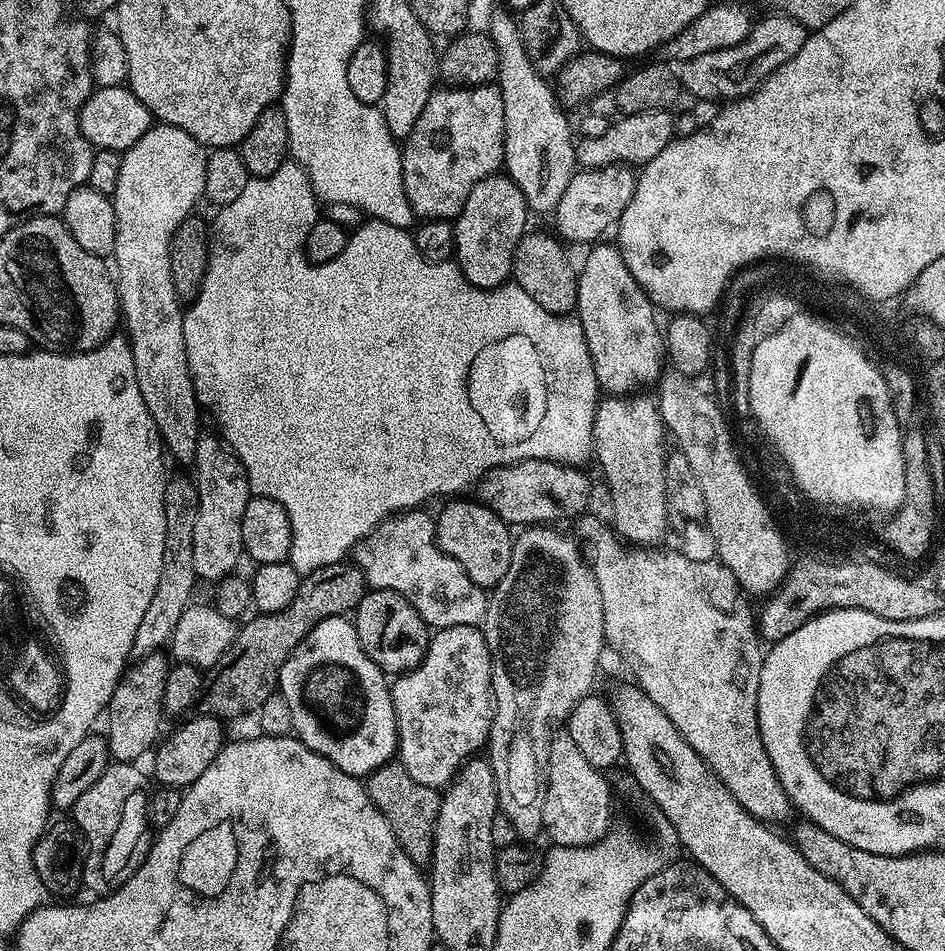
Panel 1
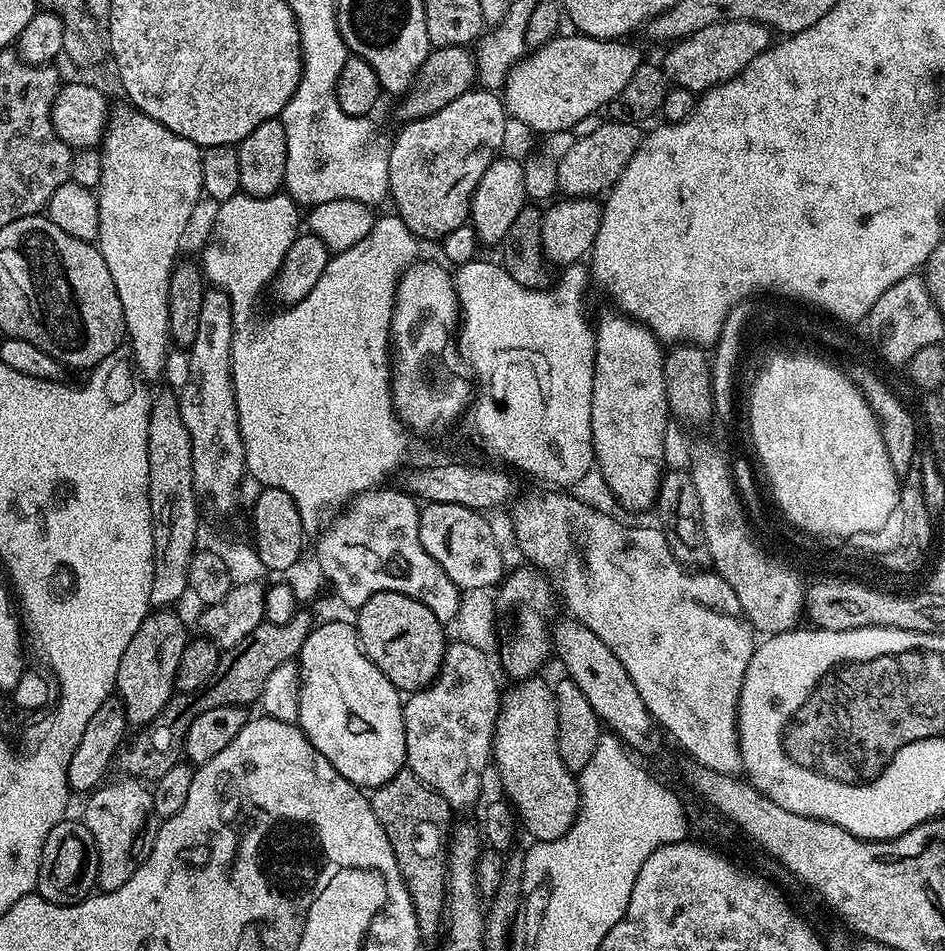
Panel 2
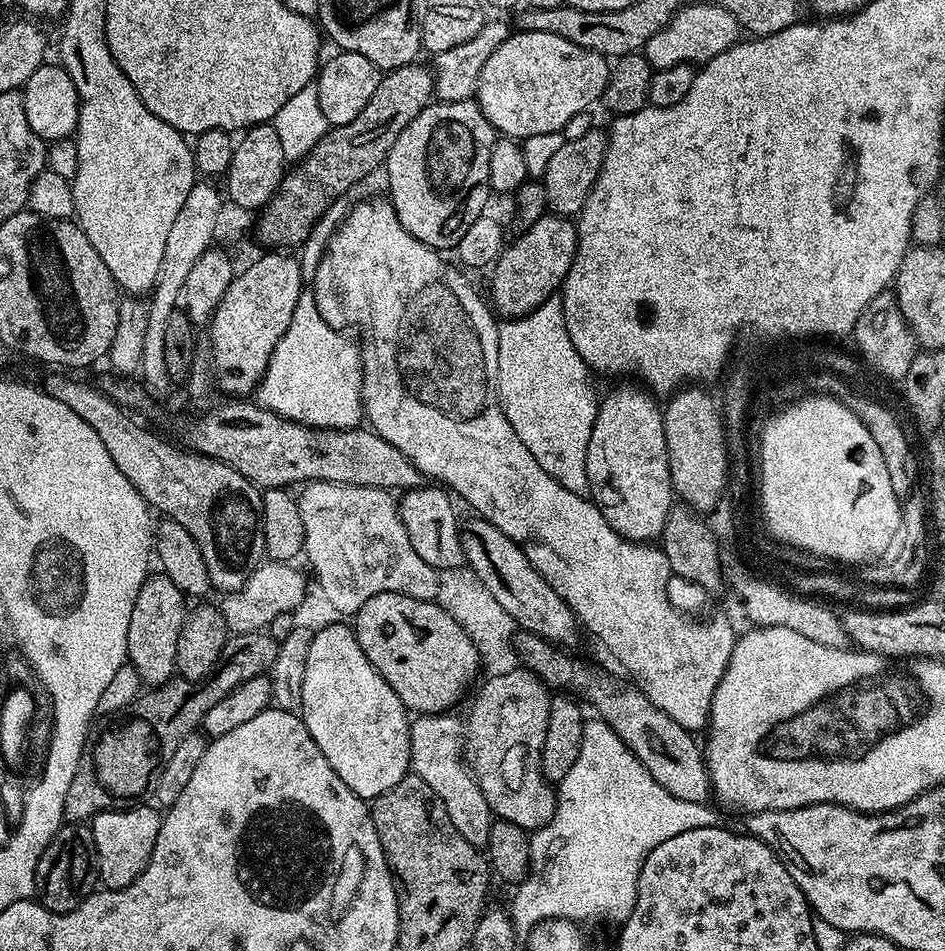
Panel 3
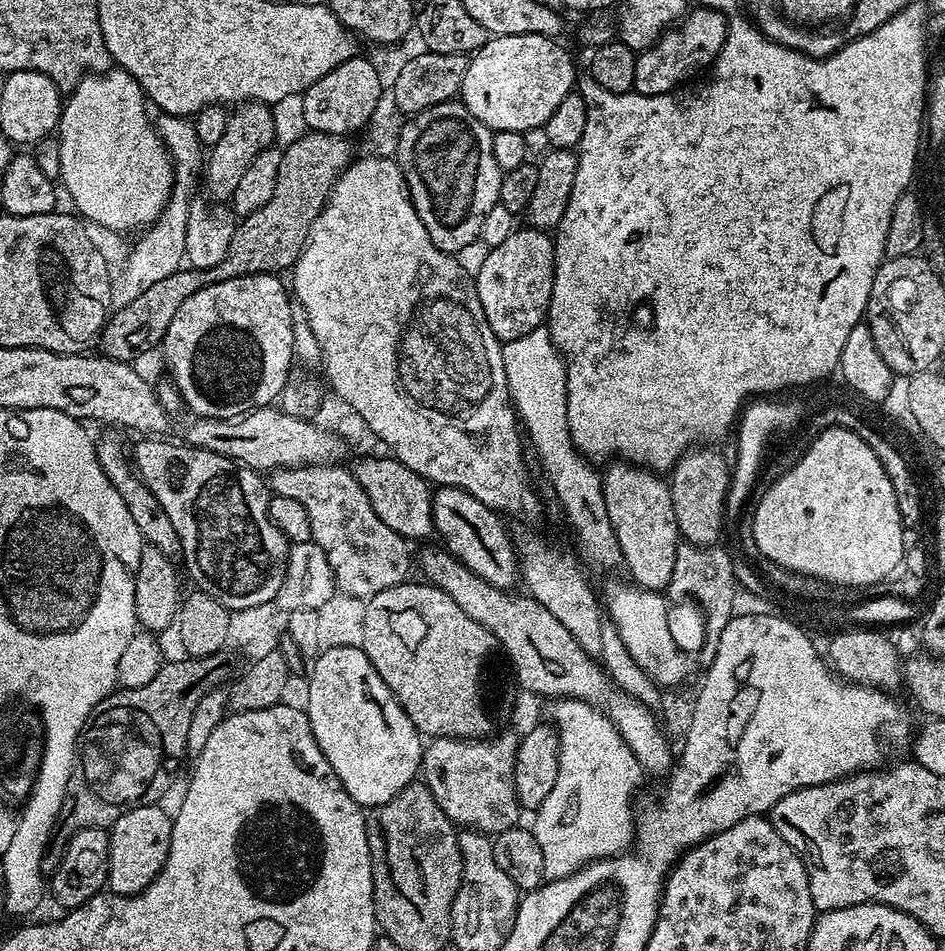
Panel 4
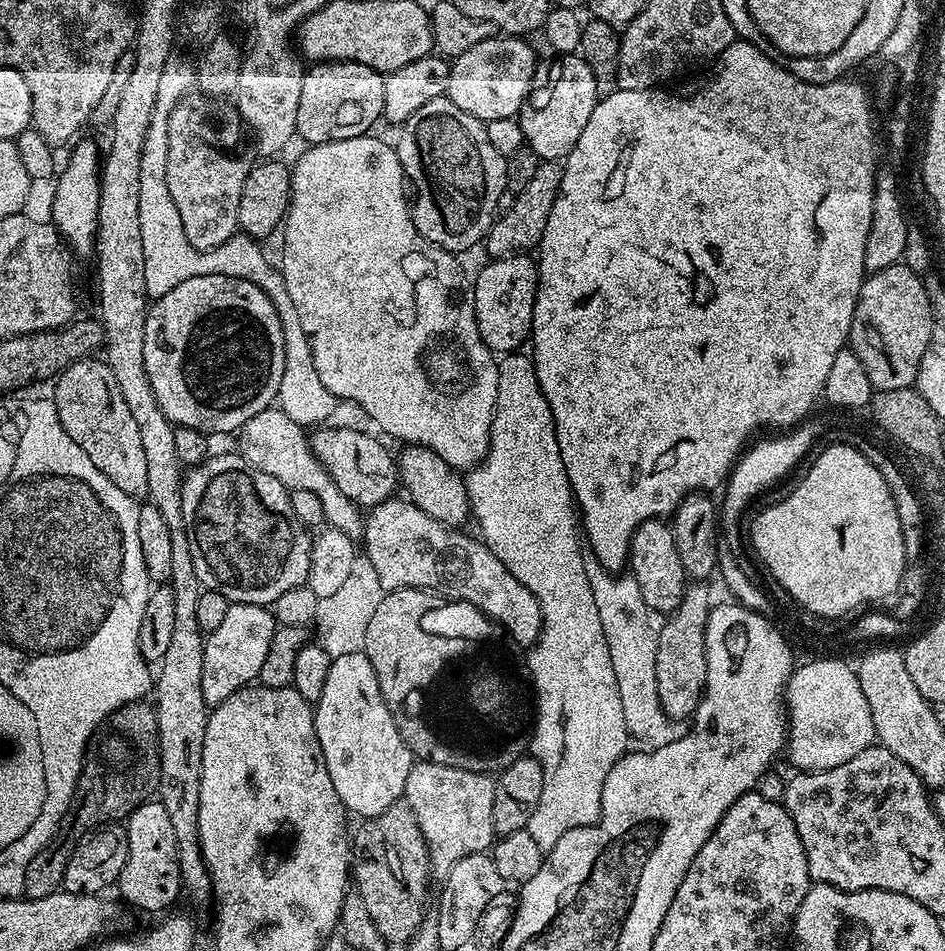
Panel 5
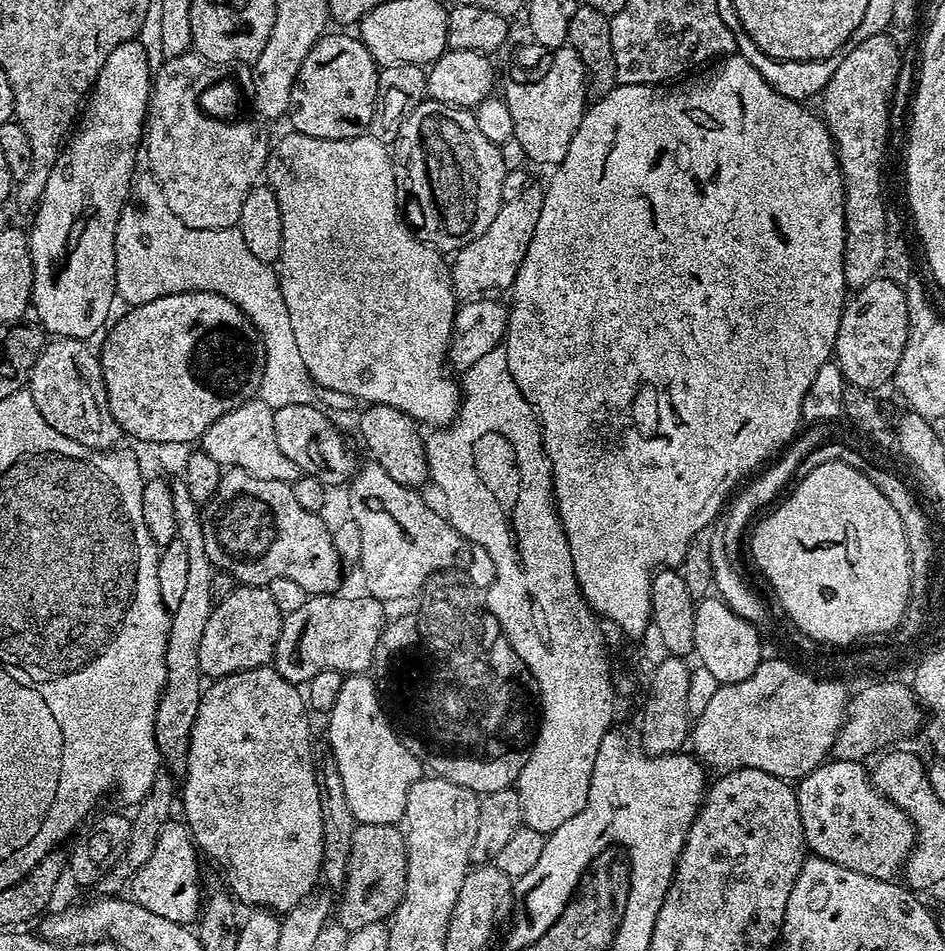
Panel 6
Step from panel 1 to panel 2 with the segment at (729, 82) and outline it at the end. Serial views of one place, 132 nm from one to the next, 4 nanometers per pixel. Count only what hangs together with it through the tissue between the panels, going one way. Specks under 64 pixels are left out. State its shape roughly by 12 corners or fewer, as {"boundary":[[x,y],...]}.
{"boundary":[[757,20],[711,24],[669,47],[664,75],[703,94],[773,43]]}

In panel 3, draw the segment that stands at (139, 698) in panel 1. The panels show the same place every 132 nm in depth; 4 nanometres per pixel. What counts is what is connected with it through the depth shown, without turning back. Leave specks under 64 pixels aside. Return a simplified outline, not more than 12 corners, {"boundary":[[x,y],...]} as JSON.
{"boundary":[[150,574],[130,610],[127,663],[141,685],[176,672],[184,593]]}

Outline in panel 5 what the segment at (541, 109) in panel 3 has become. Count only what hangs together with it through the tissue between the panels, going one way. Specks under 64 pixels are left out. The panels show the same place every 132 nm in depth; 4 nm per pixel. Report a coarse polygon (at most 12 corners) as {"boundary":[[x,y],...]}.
{"boundary":[[524,38],[455,57],[448,100],[485,122],[516,116],[536,72]]}

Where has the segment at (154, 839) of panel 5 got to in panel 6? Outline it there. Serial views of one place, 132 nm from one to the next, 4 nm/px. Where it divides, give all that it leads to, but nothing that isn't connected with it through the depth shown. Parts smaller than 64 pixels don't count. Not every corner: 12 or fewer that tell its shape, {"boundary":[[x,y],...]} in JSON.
{"boundary":[[169,822],[131,899],[170,922],[200,915],[201,853]]}

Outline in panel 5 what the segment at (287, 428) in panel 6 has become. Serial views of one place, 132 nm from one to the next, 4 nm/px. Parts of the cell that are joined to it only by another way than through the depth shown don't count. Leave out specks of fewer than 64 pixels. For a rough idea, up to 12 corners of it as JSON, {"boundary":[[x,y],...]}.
{"boundary":[[320,426],[312,452],[364,510],[393,499],[398,464],[368,432]]}

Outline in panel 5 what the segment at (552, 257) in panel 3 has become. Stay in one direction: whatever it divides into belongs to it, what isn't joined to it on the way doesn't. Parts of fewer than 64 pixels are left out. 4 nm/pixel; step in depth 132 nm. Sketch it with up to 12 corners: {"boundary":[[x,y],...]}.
{"boundary":[[489,259],[474,276],[482,342],[512,354],[532,331],[537,261]]}

